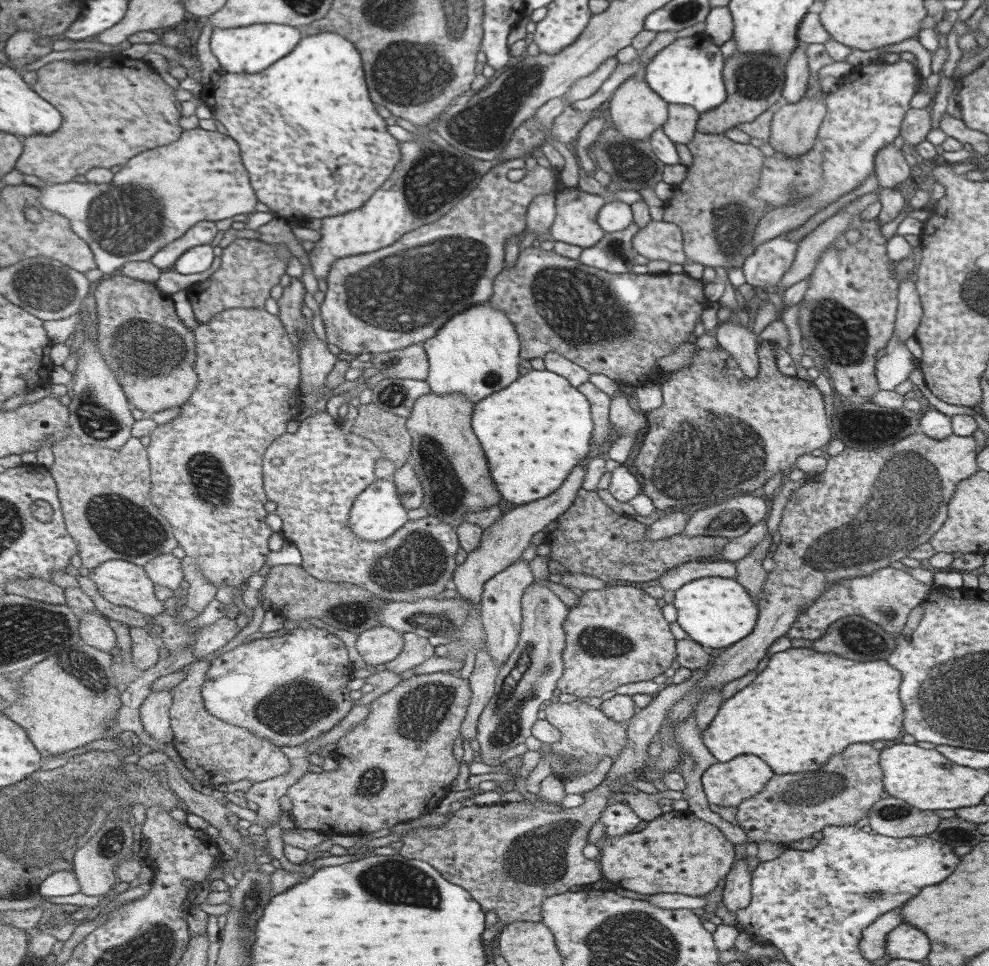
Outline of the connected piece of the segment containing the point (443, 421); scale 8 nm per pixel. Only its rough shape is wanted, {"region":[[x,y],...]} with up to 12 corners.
{"region":[[463,393],[408,419],[422,508],[457,527],[499,502]]}

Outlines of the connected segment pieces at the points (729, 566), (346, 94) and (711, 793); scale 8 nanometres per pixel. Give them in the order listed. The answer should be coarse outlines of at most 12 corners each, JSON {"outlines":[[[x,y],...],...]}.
{"outlines":[[[693,561],[674,566],[657,579],[675,592],[696,578],[733,578],[731,561]],[[304,36],[199,98],[278,218],[361,209],[402,160],[361,52]],[[743,754],[701,775],[709,804],[737,807],[775,777]]]}

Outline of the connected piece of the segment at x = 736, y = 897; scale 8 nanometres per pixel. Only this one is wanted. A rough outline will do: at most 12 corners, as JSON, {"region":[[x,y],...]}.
{"region":[[739,859],[725,878],[722,902],[731,912],[750,901],[751,875]]}

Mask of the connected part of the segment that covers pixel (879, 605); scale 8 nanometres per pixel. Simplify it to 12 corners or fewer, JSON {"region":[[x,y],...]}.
{"region":[[885,567],[844,578],[801,610],[787,638],[817,640],[844,616],[899,635],[933,590]]}

